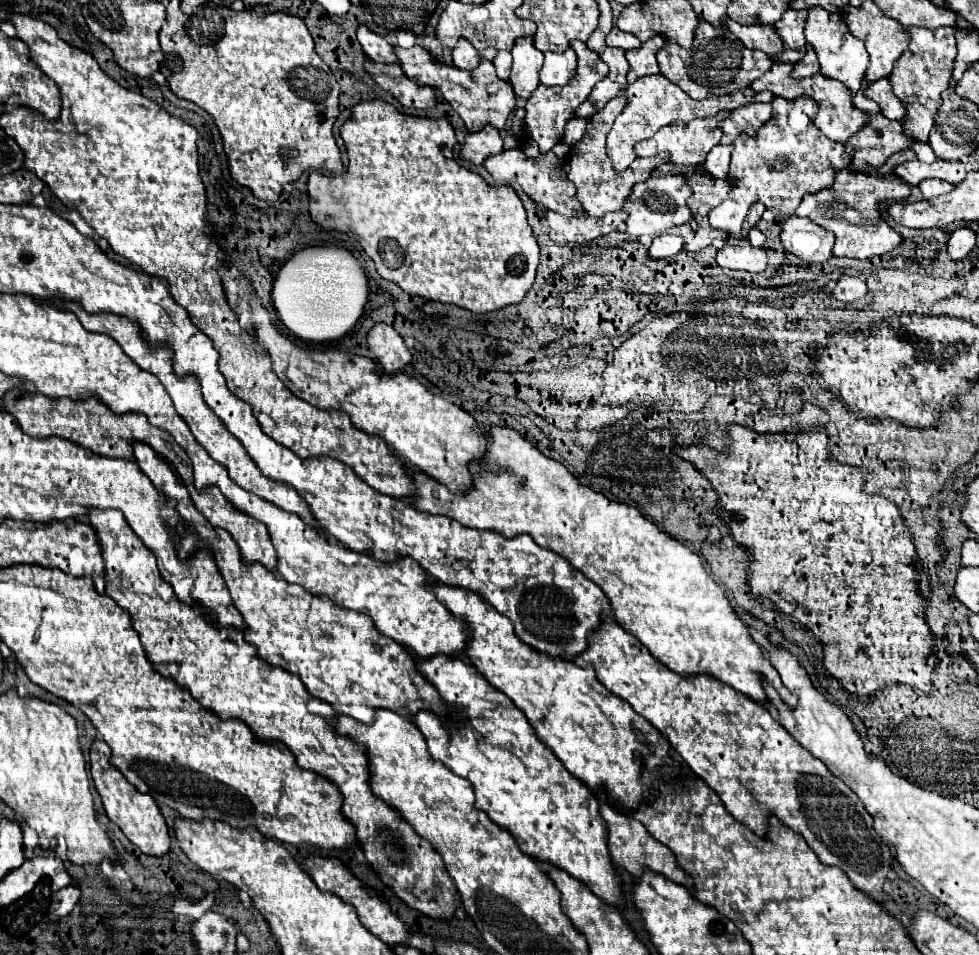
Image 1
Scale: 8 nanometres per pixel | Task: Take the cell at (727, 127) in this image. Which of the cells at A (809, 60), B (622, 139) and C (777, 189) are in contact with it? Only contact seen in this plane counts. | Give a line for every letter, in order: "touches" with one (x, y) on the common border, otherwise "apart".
A: apart
B: touches (750, 102)
C: touches (760, 126)

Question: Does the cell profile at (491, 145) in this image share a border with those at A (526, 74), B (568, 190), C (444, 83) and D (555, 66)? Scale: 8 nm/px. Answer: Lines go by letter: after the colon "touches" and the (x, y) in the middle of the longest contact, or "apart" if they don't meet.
A: apart
B: touches (492, 154)
C: touches (483, 127)
D: apart

